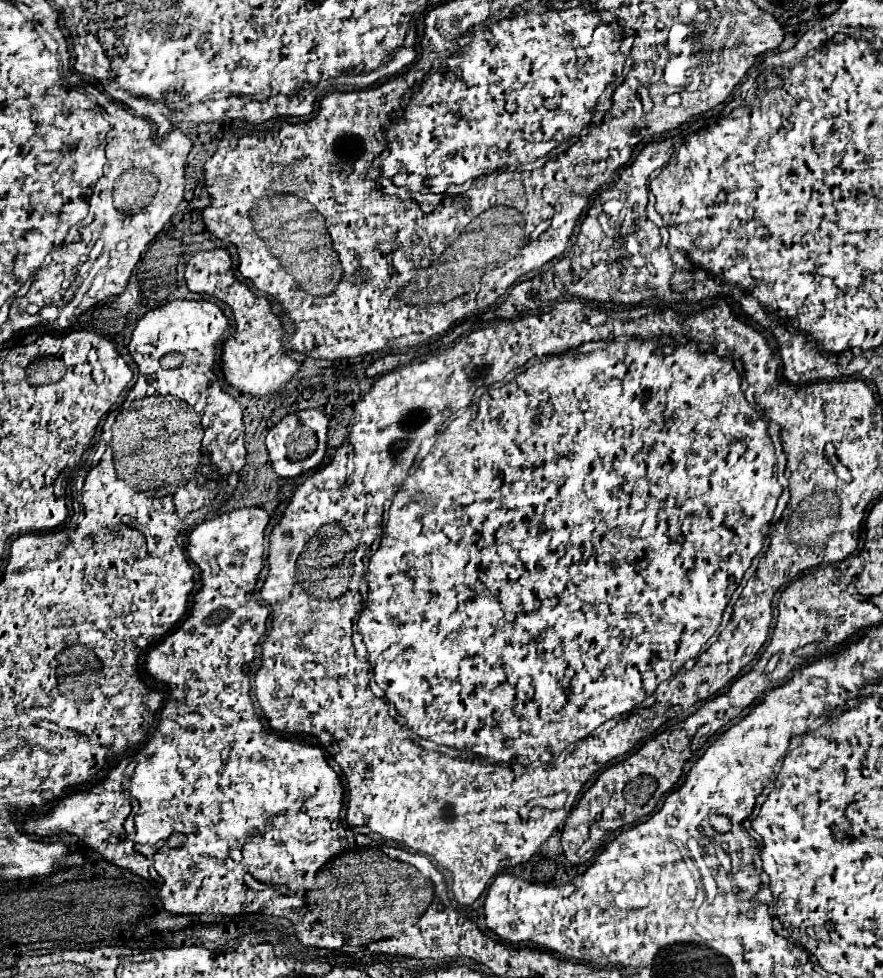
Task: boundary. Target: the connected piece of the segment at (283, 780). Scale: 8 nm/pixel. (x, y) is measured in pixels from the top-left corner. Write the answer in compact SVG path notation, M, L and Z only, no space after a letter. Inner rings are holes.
M242 507L242 509L234 509L230 513L224 513L220 517L208 519L192 531L190 543L188 543L188 553L190 553L190 559L196 561L196 565L202 571L202 589L194 597L194 605L190 609L188 619L170 637L166 637L166 641L161 641L150 648L146 655L146 671L156 681L162 681L168 685L168 697L160 711L160 723L156 727L156 733L152 735L152 739L140 753L136 753L134 757L122 759L100 785L96 785L90 791L72 793L60 805L56 805L52 813L48 813L40 819L26 821L28 833L34 833L34 835L58 835L62 831L74 833L88 847L98 851L102 859L108 859L108 861L116 863L118 867L132 869L136 875L140 875L144 879L156 877L156 881L160 885L158 895L162 899L164 909L170 913L178 913L178 915L180 913L214 913L214 915L268 913L268 915L284 915L296 923L302 919L304 913L310 913L306 895L310 889L316 887L318 873L324 869L326 861L334 859L334 857L330 857L330 827L338 827L338 815L330 813L324 817L322 811L338 811L342 807L342 787L340 787L338 775L330 769L330 765L326 763L324 757L320 761L316 761L316 767L310 767L310 763L314 763L314 761L310 761L310 753L312 753L310 749L316 745L304 745L302 741L282 739L282 737L270 733L268 729L264 729L264 725L260 723L260 719L252 707L252 699L250 699L250 663L254 661L256 643L264 635L266 619L268 619L268 607L260 605L252 595L254 587L256 587L256 579L264 567L264 533L266 533L268 525L270 525L270 515L262 507ZM172 833L186 835L186 845L182 845L178 849L170 847L168 837ZM248 873L254 875L254 879L264 881L264 883L274 881L274 885L262 885L262 889L250 889L244 881ZM254 891L258 893L258 897L254 897L254 905L248 905L250 893L254 893Z

